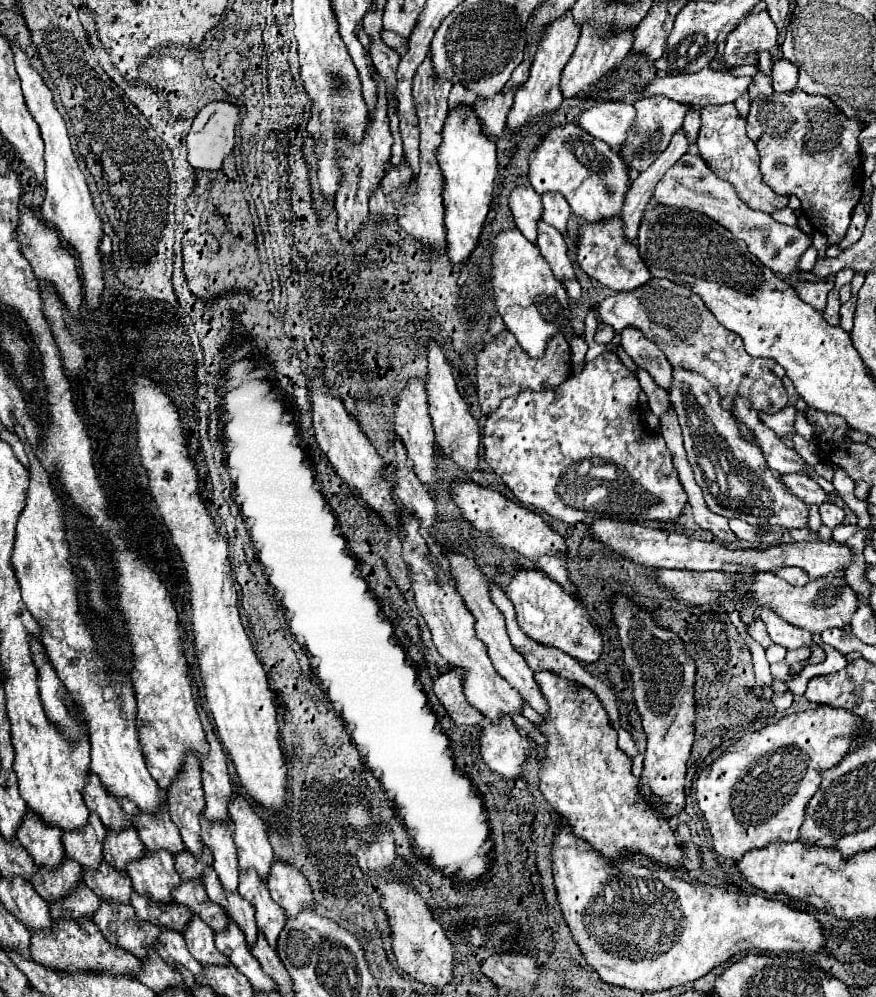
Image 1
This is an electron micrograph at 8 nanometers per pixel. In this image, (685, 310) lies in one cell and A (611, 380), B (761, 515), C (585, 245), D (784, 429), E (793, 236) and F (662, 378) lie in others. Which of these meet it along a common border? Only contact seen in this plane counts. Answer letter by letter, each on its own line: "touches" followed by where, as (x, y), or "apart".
A: apart
B: touches (708, 381)
C: touches (634, 288)
D: touches (772, 412)
E: apart
F: touches (650, 341)

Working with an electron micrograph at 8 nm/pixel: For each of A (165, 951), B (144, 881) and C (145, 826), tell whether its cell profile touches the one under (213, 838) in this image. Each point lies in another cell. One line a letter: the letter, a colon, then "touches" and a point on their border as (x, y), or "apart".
A: apart
B: apart
C: apart

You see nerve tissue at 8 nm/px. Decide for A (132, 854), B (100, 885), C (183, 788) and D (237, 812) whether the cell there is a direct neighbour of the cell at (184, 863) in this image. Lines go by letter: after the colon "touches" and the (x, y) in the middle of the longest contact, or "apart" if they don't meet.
A: apart
B: apart
C: touches (194, 854)
D: apart

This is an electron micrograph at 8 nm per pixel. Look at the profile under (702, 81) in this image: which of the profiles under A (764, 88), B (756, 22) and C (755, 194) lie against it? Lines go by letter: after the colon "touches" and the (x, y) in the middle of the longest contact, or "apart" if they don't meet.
A: touches (752, 84)
B: touches (713, 68)
C: touches (716, 104)

